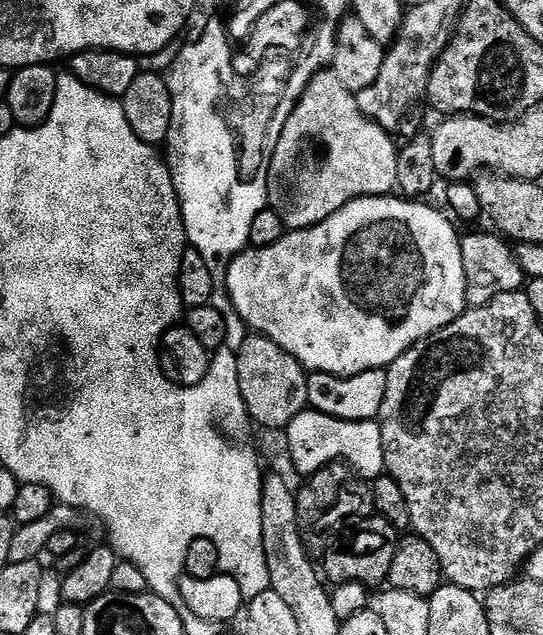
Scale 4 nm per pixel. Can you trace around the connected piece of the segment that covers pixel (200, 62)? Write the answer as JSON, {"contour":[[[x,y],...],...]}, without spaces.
{"contour":[[[215,17],[199,42],[185,44],[180,57],[176,57],[176,61],[165,76],[168,89],[174,98],[175,110],[172,113],[174,127],[168,133],[164,144],[164,158],[174,178],[176,193],[182,206],[189,246],[198,251],[200,257],[204,257],[204,261],[208,261],[210,268],[216,273],[221,272],[224,265],[247,250],[252,233],[252,221],[256,213],[267,210],[270,202],[268,197],[270,166],[272,157],[276,153],[276,141],[280,141],[280,133],[284,129],[284,123],[270,123],[266,127],[276,133],[264,133],[262,143],[272,143],[272,145],[262,145],[264,151],[262,167],[252,175],[244,173],[246,141],[242,131],[242,119],[246,119],[246,115],[238,115],[238,107],[234,107],[234,103],[242,99],[242,87],[238,87],[238,79],[234,79],[234,71],[230,67],[230,55],[226,55],[226,39],[222,39],[222,22],[221,18]]]}

